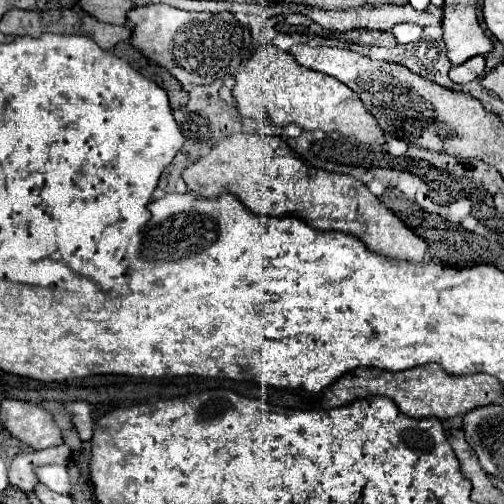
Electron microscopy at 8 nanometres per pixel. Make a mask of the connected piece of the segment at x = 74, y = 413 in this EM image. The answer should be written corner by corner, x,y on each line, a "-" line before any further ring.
63,401
65,409
71,413
71,423
81,441
89,441
95,429
91,405
87,401

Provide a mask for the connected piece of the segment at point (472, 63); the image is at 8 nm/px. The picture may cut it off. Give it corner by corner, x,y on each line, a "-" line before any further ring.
475,55
471,59
467,59
463,65
459,67
451,67
449,71
449,79
453,83
459,83
459,85
465,85
477,77
481,77
485,71
485,59
481,55

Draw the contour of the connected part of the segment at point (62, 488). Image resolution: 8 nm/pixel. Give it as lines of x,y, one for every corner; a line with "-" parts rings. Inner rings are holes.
39,465
35,467
35,475
39,479
39,483
47,485
49,489
67,495
71,491
71,483
69,483
69,473
65,465

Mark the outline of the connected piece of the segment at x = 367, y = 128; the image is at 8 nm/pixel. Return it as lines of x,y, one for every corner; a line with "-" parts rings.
263,45
254,51
245,69
235,75
233,95
241,117
259,119
273,125
297,125
303,131
321,129
327,134
337,131
370,147
380,147
385,143
383,131
365,109
359,95
325,73
301,67
289,53
279,51
273,45

